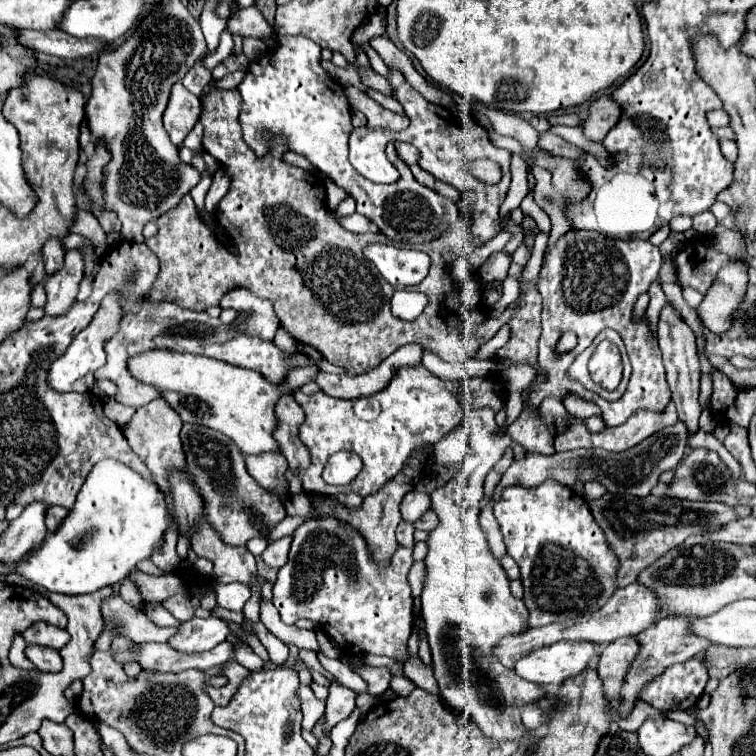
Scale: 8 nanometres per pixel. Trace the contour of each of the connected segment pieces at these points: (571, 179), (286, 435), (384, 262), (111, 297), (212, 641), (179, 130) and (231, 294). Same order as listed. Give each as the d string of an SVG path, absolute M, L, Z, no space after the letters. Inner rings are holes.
M533 150L533 154L529 156L529 168L531 168L531 174L535 178L533 198L535 198L537 206L541 206L541 210L545 210L547 216L551 218L551 236L549 236L549 242L553 244L559 236L563 236L571 228L571 218L565 214L565 206L571 204L571 202L577 204L579 200L587 198L587 192L591 190L591 184L583 176L583 170L579 168L577 160L563 158L563 156L551 156L551 154L543 152L543 150ZM577 170L581 172L585 182L577 182Z
M293 396L279 398L275 404L275 416L277 416L277 430L273 432L275 442L279 444L279 450L289 462L291 470L303 470L309 466L309 454L297 440L299 426L305 420L305 414L301 412L299 404L295 404Z
M369 244L363 254L377 266L389 284L419 284L429 270L429 256L417 250L387 244Z
M109 292L103 300L99 310L95 312L91 324L79 332L73 342L71 348L67 348L67 352L57 358L49 370L49 384L53 390L57 392L91 392L93 382L95 382L95 370L101 368L105 364L105 350L103 346L107 344L107 340L111 340L111 336L115 336L115 332L119 330L121 318L123 318L123 308L121 308L121 292Z
M191 618L169 638L169 646L183 654L199 654L215 648L229 634L229 626L219 618Z
M177 82L171 90L171 98L163 116L165 130L173 144L181 144L185 140L189 130L199 120L199 112L201 112L199 98L191 96L191 92L187 92L187 88L183 88L181 82Z
M237 286L235 290L229 290L223 300L219 302L221 308L235 308L238 316L247 314L248 320L243 328L243 332L251 332L251 336L259 338L273 338L277 328L279 328L279 318L275 316L275 308L271 306L269 300L263 300L251 290Z

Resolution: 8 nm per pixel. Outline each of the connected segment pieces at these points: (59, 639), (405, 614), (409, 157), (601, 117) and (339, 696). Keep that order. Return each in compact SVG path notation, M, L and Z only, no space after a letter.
M47 622L29 626L23 632L23 636L27 644L41 644L41 646L49 646L55 650L61 650L67 644L67 640L71 640L71 636L67 636L67 630L59 630L57 626L47 624Z
M335 518L305 520L293 534L287 564L277 572L277 580L273 584L273 604L285 624L295 624L299 618L319 622L327 632L331 632L339 650L347 654L367 652L405 662L409 658L407 638L413 628L413 596L407 584L407 572L413 564L411 552L411 548L397 546L389 562L377 564L365 538L355 528L345 526L345 522Z
M397 142L395 148L397 148L399 158L401 158L403 162L407 162L409 166L415 164L415 162L419 160L419 150L417 150L415 146L411 146L411 144L403 144L403 142Z
M603 96L591 104L589 116L583 122L581 130L589 140L601 142L603 136L619 122L619 116L621 116L619 104L615 104L615 100L611 100L609 96Z
M331 684L329 686L329 698L327 698L327 710L325 710L323 732L329 734L331 728L337 722L345 720L353 710L355 710L355 692L347 686Z

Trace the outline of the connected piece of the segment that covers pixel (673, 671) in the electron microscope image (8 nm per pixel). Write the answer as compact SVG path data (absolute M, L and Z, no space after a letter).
M693 658L683 664L669 666L661 676L643 688L639 700L645 700L661 712L687 712L703 694L707 680L707 668L703 668L703 662L699 658Z

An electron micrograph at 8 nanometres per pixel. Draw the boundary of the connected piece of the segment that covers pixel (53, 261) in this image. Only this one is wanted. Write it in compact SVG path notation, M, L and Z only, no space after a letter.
M57 238L47 240L47 244L43 246L43 260L45 260L47 274L55 274L63 266L63 256L65 250L59 246L59 240Z

